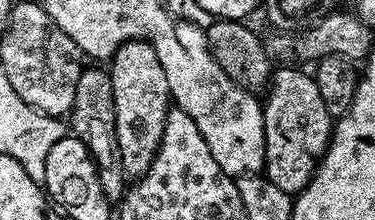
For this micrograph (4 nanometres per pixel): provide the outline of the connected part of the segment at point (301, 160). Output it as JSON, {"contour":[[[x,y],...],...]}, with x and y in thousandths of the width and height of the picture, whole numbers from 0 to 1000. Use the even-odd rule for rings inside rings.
{"contour":[[[733,305],[715,368],[709,427],[709,455],[704,436],[699,473],[709,632],[704,795],[728,836],[747,845],[747,864],[776,882],[808,873],[837,805],[851,727],[880,668],[880,618],[891,605],[893,550],[875,482],[864,482],[864,445],[853,445],[853,391],[843,391],[824,323]]]}

